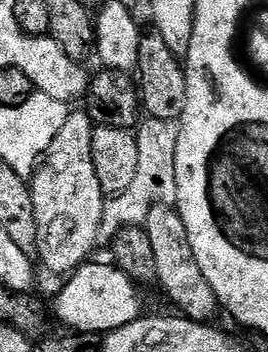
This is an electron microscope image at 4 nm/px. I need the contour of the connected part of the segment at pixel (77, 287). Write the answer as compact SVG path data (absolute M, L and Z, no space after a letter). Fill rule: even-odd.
M87 261L65 279L62 291L54 298L54 314L70 326L71 331L83 336L105 336L111 330L124 328L132 320L143 317L142 294L139 283L132 281L117 265Z

